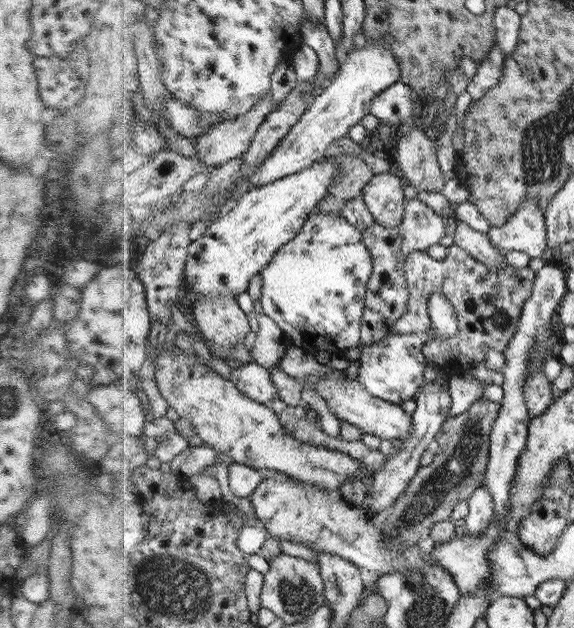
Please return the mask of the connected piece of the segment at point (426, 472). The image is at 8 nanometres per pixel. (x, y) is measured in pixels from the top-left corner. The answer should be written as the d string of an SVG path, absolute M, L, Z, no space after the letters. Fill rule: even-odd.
M479 398L467 411L459 415L448 416L441 426L440 433L435 437L433 462L418 470L409 482L405 493L396 500L391 515L382 523L381 529L386 537L384 548L389 549L393 546L402 554L407 548L417 546L420 541L430 535L435 522L449 519L453 506L460 501L468 500L469 496L482 485L488 466L490 433L499 410L499 404L485 398Z

